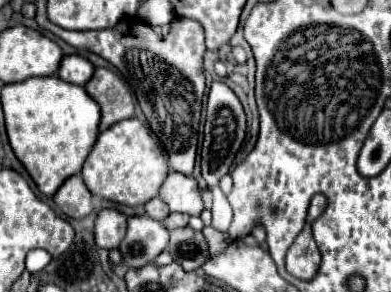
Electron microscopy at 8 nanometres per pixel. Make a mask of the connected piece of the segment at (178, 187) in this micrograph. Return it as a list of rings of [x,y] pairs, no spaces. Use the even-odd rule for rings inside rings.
[[[177,171],[169,173],[165,183],[159,189],[159,197],[169,205],[171,211],[185,213],[185,215],[201,215],[203,201],[197,187],[197,181],[193,177],[181,175]]]

